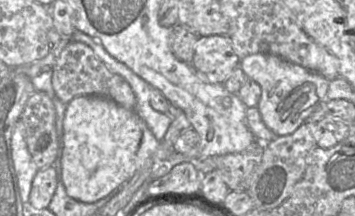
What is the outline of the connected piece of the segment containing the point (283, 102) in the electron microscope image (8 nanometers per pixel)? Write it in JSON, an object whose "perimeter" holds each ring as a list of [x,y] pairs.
{"perimeter":[[[251,54],[241,59],[239,68],[260,85],[262,93],[256,107],[264,124],[277,136],[292,134],[328,101],[328,79],[280,56]]]}

